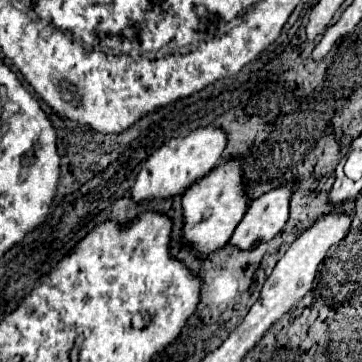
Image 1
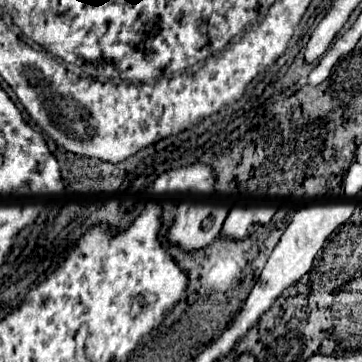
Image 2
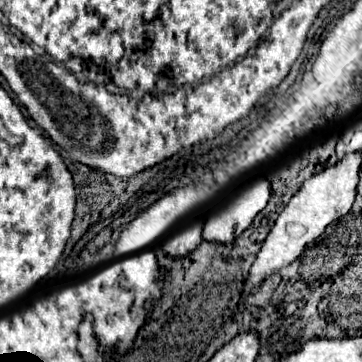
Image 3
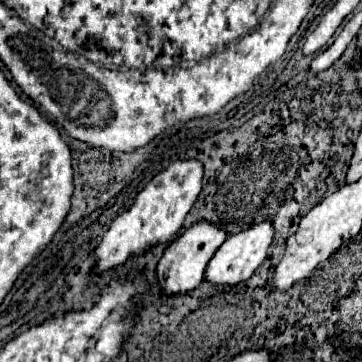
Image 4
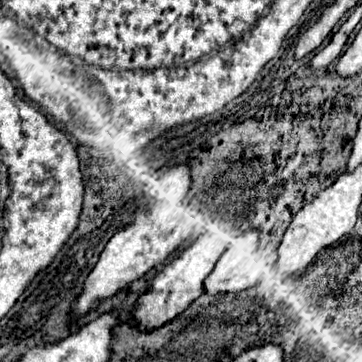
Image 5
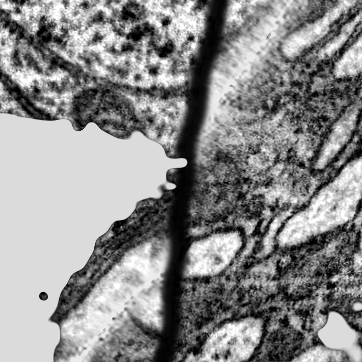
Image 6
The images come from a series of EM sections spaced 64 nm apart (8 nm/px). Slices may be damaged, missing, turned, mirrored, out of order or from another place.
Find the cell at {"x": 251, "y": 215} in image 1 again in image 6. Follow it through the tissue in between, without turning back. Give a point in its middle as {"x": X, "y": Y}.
{"x": 205, "y": 258}

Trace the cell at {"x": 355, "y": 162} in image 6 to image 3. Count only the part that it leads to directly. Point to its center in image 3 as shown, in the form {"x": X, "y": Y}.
{"x": 322, "y": 202}

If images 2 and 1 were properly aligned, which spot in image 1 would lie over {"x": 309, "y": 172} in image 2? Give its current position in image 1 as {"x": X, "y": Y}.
{"x": 310, "y": 152}

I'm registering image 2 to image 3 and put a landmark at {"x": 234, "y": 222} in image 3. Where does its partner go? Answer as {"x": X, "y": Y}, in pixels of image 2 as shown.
{"x": 245, "y": 235}

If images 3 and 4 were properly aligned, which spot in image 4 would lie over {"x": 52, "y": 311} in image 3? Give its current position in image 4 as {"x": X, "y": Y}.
{"x": 57, "y": 338}

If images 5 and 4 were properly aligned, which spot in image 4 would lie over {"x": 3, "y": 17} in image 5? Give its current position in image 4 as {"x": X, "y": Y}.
{"x": 10, "y": 19}

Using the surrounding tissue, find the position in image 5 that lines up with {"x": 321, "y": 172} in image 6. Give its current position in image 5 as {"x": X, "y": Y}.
{"x": 321, "y": 179}

